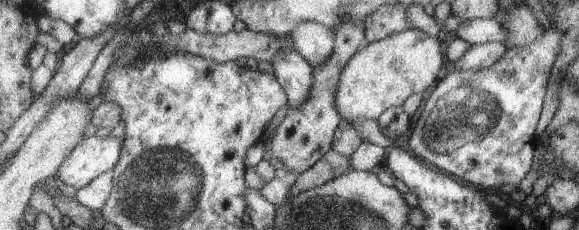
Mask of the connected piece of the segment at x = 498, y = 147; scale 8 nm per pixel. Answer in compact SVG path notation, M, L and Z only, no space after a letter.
M551 27L543 30L539 39L507 50L498 63L484 70L451 71L443 80L439 80L427 98L427 104L423 104L419 120L413 124L407 142L411 152L426 160L426 164L443 169L443 173L449 173L471 186L479 186L479 189L499 189L507 184L519 184L531 170L527 160L533 156L533 146L529 146L535 140L533 124L537 124L541 117L546 87L562 44L563 32Z

